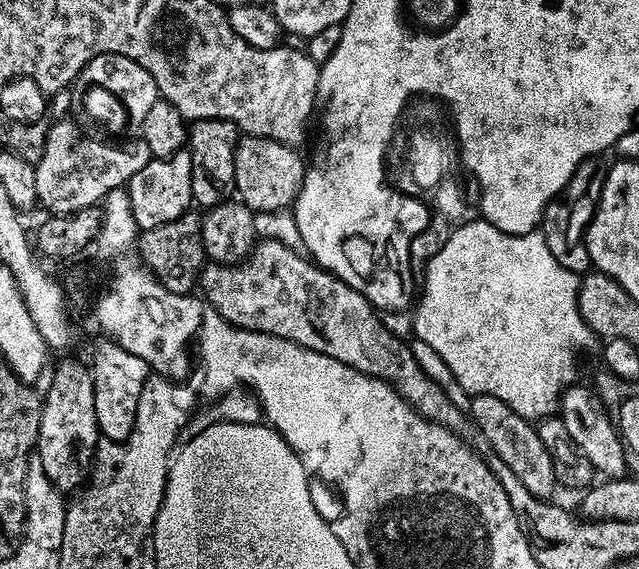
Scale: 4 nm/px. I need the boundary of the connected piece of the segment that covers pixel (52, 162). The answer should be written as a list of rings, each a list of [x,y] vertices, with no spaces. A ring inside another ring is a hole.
[[[71,118],[56,119],[51,125],[46,129],[45,154],[34,166],[39,204],[47,207],[52,216],[69,215],[98,205],[113,190],[130,184],[133,174],[153,158],[142,138],[136,139],[136,144],[110,144],[86,136]]]

